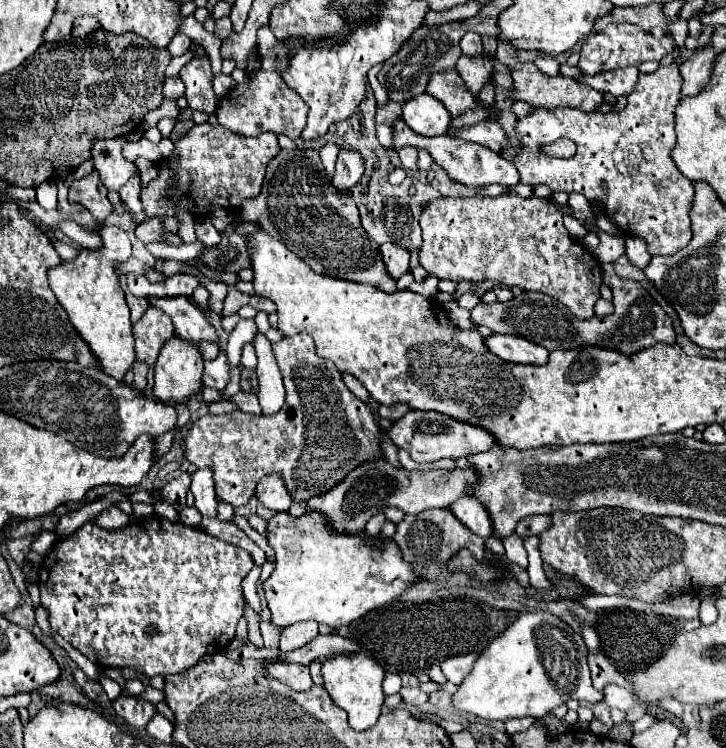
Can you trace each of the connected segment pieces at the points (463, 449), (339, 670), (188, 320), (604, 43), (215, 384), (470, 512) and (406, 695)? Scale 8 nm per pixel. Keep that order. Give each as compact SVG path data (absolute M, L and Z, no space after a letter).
M409 410L403 418L393 420L387 436L397 448L407 450L415 462L435 462L441 458L457 460L461 456L471 456L493 448L493 438L489 438L489 434L485 434L485 430L479 426L469 426L437 412Z
M339 654L327 658L321 666L321 672L323 672L323 688L329 692L331 700L347 712L351 728L369 730L371 726L375 726L385 700L381 688L385 670L367 654Z
M185 296L177 298L151 298L151 304L165 310L173 318L173 324L177 326L177 336L193 346L199 346L201 342L219 342L217 330L205 320L203 312L189 304Z
M609 24L605 30L591 34L589 38L583 40L581 44L581 60L579 60L579 70L583 74L597 74L605 70L615 70L615 68L625 68L625 66L639 66L641 62L647 60L661 60L663 56L671 54L675 50L675 44L671 36L663 36L661 40L655 40L647 30L635 26L635 24Z
M219 352L219 356L215 360L205 362L205 370L203 370L203 384L215 390L225 390L229 382L229 368L227 368L227 356L225 352Z
M475 496L469 498L459 498L453 504L447 506L449 512L453 512L453 516L465 524L471 532L475 532L481 538L489 538L491 536L491 518L487 514L487 510L477 502Z
M405 686L399 690L399 694L401 694L401 698L403 698L405 704L425 704L427 698L429 698L419 688L405 688Z

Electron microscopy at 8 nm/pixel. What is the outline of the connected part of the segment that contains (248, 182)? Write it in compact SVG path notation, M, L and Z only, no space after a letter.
M195 124L185 136L175 142L175 148L167 160L157 164L159 174L147 186L141 188L141 202L145 218L159 218L165 232L177 232L177 208L183 206L191 216L207 216L213 206L229 212L237 212L241 202L255 198L261 192L265 168L279 154L281 146L277 134L265 132L255 138L237 136L219 124Z

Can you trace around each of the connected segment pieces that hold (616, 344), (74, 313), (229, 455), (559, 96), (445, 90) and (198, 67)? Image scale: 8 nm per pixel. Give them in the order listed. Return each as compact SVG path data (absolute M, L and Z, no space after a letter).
M611 262L603 264L603 282L605 284L601 286L601 298L611 300L611 290L613 290L613 306L615 306L613 314L605 318L579 320L577 316L571 314L567 306L563 306L555 298L549 298L547 294L541 294L541 292L525 292L503 304L501 302L495 302L495 304L479 302L471 310L471 318L475 324L487 326L493 332L529 338L531 342L539 342L547 350L573 350L581 346L601 346L601 348L617 350L625 356L631 356L657 342L675 344L675 330L671 326L671 318L661 310L661 306L653 302L653 298L649 296L645 288L641 288L635 282L621 280L613 272Z
M101 226L99 230L103 238L103 248L99 250L81 250L73 262L63 262L49 270L49 286L69 316L69 322L77 330L77 334L87 342L93 352L99 368L123 380L125 372L135 362L133 358L133 334L129 320L129 306L125 302L125 294L119 286L119 278L115 274L117 262L125 262L131 256L131 242L125 230L119 226Z
M307 332L295 336L283 336L277 344L273 344L273 356L279 364L283 384L285 384L285 404L279 412L271 416L253 416L243 414L239 410L221 416L203 416L185 434L181 446L185 458L197 468L213 468L215 492L217 500L227 502L231 506L245 506L249 498L255 494L255 486L259 478L269 474L281 474L285 488L289 490L293 502L307 502L313 496L321 496L329 492L335 484L339 484L345 474L355 470L357 466L369 464L373 460L385 458L381 448L381 428L373 418L373 410L369 404L355 398L343 382L343 374L331 360L323 360L315 352L315 342Z
M503 38L497 39L496 58L501 64L511 70L511 76L513 76L513 92L511 92L511 98L513 100L523 100L527 104L533 104L533 106L541 106L541 108L559 108L559 106L569 106L569 108L579 108L583 112L593 112L597 110L601 104L603 104L603 94L597 92L595 88L591 86L585 86L585 84L577 84L575 80L571 78L565 78L565 76L545 76L541 70L537 70L535 64L521 64L517 57L517 49L513 48L507 40Z
M455 70L433 72L429 76L429 84L427 84L425 92L435 96L437 100L441 100L453 118L463 114L465 110L477 106L477 98L467 92L467 88L463 86L463 82Z
M195 56L179 72L179 78L185 82L185 98L187 98L191 110L201 110L205 114L215 112L217 98L211 88L213 76L207 56Z

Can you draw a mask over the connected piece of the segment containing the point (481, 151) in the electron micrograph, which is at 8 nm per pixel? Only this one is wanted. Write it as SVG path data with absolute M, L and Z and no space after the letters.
M397 118L393 122L391 130L393 130L393 144L391 144L393 150L399 150L403 146L425 148L431 154L431 158L449 174L449 178L455 180L455 182L459 182L459 184L465 184L465 186L487 186L487 184L515 186L515 184L519 184L517 168L511 162L507 162L503 156L499 156L497 152L493 152L489 148L477 146L477 144L471 144L471 142L465 142L465 140L459 140L459 138L447 138L447 134L437 136L437 138L421 136L417 132L413 132L403 122L403 118Z

